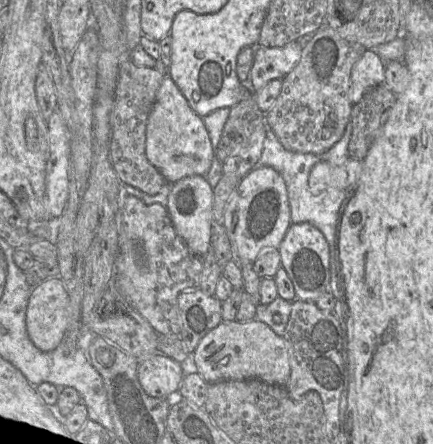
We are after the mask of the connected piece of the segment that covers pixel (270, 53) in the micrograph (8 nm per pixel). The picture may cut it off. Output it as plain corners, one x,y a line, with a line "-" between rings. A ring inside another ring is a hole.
297,41
282,47
256,47
249,72
249,87
257,92
269,81
283,79
298,64
302,49

